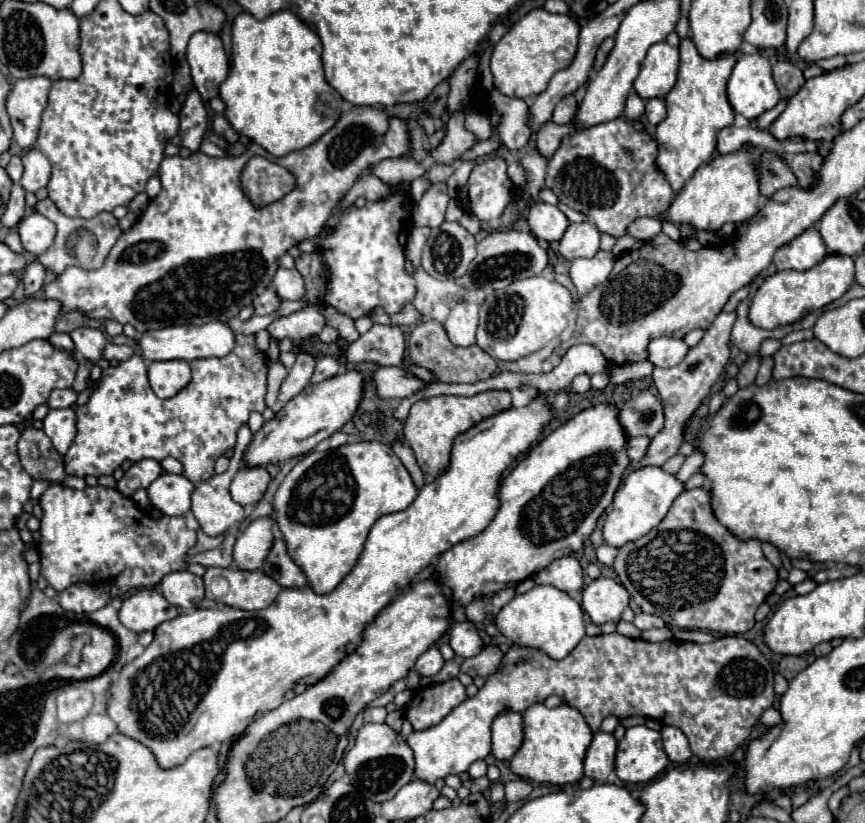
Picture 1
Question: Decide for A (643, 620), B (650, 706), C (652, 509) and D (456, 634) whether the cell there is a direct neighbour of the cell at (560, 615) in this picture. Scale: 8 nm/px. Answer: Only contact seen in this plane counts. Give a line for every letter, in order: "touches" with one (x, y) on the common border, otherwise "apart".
A: apart
B: touches (544, 651)
C: apart
D: apart

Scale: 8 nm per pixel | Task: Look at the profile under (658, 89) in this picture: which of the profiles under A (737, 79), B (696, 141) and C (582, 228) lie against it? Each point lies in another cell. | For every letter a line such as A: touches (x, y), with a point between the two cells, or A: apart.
A: apart
B: touches (677, 73)
C: apart

